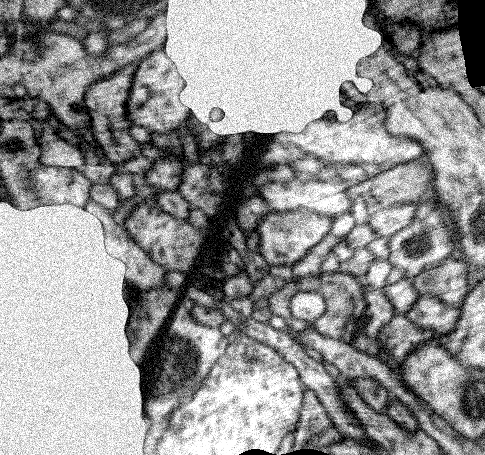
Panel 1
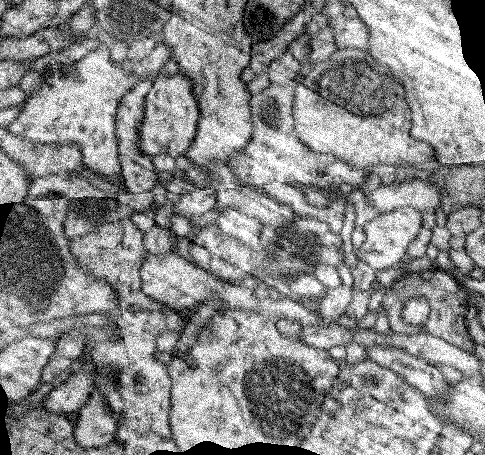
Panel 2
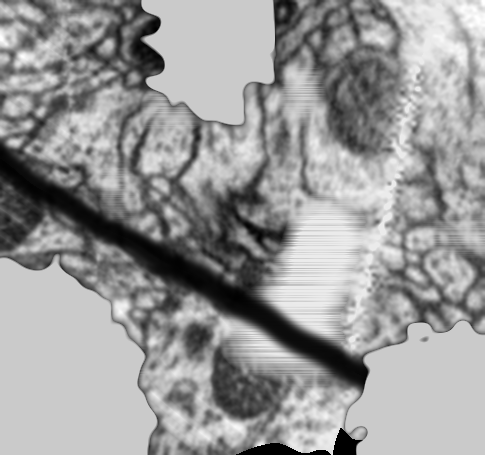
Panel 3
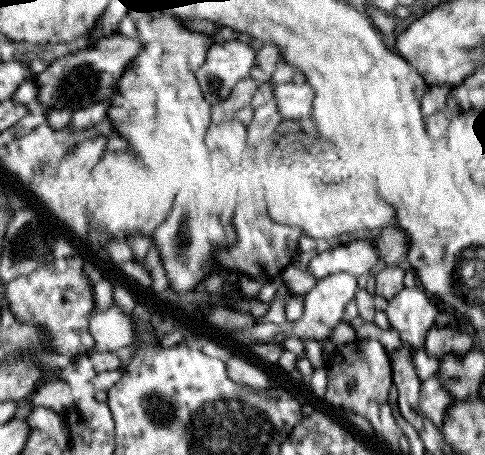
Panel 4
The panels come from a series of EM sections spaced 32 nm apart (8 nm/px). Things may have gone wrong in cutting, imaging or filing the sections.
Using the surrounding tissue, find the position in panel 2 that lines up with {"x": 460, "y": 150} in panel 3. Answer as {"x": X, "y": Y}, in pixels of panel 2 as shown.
{"x": 456, "y": 140}

